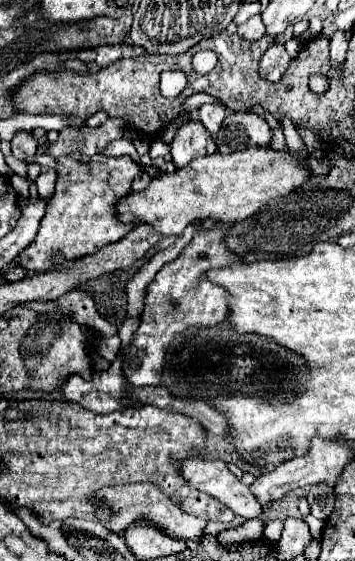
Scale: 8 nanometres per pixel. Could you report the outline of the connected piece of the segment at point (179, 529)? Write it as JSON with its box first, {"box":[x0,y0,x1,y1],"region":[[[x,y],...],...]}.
{"box":[95,483,207,541],"region":[[[133,483],[133,485],[117,485],[117,487],[109,487],[103,489],[95,495],[101,501],[107,501],[107,505],[115,511],[115,517],[107,521],[107,527],[113,533],[119,533],[123,529],[127,529],[135,519],[147,519],[155,525],[159,525],[165,533],[181,537],[181,539],[191,539],[191,541],[201,541],[205,535],[205,527],[207,521],[195,515],[189,515],[181,509],[179,503],[175,503],[159,485],[155,483]]]}

